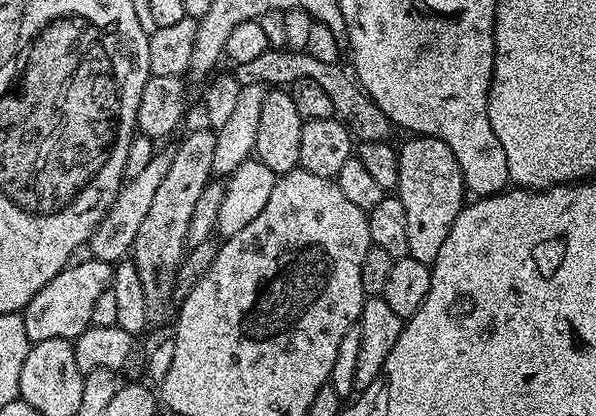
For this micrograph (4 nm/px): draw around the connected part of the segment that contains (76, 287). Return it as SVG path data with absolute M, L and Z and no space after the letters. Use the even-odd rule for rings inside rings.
M88 257L86 261L68 264L23 307L21 313L25 324L25 336L31 343L54 338L74 340L91 325L93 304L97 304L97 296L101 296L101 292L110 287L113 266L110 262L102 262L100 258Z

